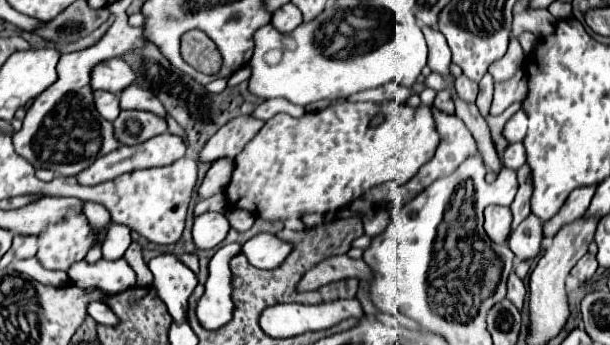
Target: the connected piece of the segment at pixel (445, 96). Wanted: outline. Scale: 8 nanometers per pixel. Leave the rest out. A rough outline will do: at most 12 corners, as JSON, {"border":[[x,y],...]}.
{"border":[[440,90],[434,106],[444,114],[452,114],[450,92]]}

